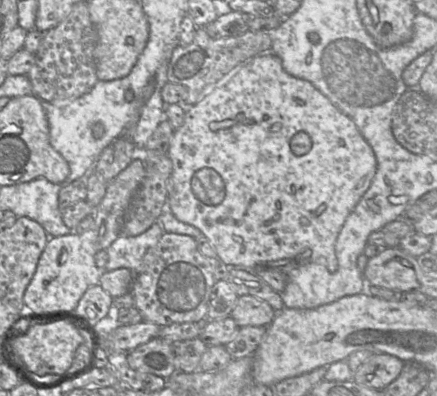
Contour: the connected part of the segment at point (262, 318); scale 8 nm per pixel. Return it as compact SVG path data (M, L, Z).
M239 296L230 317L241 328L244 326L268 326L278 312L266 301L255 296Z

